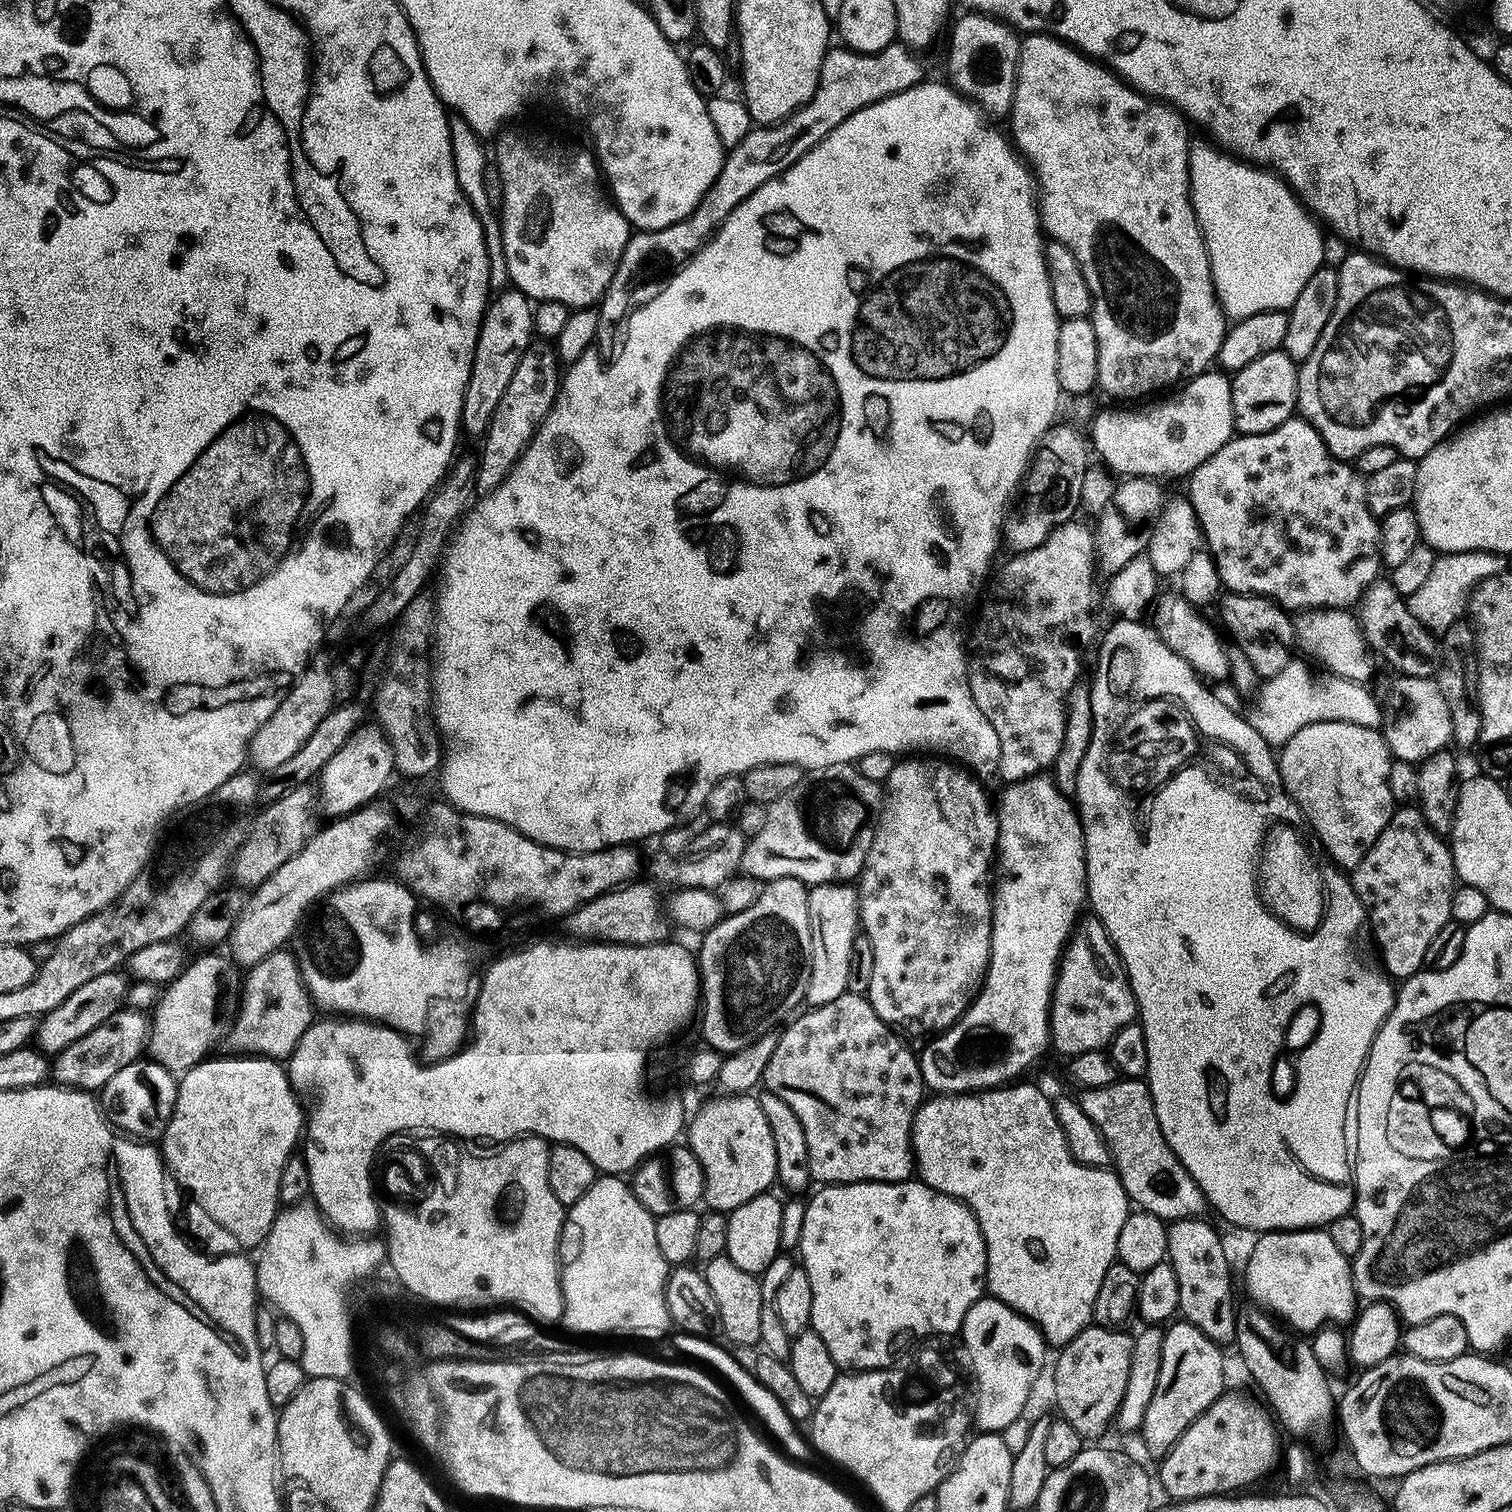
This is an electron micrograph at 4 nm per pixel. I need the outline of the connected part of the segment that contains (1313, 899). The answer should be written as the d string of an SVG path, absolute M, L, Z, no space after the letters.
M1273 831L1266 840L1263 852L1264 858L1260 860L1260 889L1261 897L1269 911L1275 913L1285 925L1301 934L1311 934L1320 928L1327 911L1326 882L1323 873L1319 872L1311 854L1303 842L1292 832L1280 834Z

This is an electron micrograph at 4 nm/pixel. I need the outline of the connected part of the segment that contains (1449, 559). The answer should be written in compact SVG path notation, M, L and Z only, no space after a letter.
M1461 552L1443 555L1433 569L1433 575L1418 594L1407 599L1408 607L1415 617L1422 621L1428 630L1443 634L1464 614L1467 615L1475 592L1493 578L1505 575L1508 571L1507 557L1488 552Z

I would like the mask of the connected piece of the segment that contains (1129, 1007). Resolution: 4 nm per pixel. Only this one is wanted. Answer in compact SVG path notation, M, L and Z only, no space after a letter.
M1095 914L1086 916L1076 926L1061 957L1052 999L1051 1028L1054 1032L1061 1030L1066 1044L1088 1041L1092 1043L1086 1046L1087 1051L1101 1052L1111 1047L1119 1031L1137 1021L1139 1008L1127 975L1120 970L1114 975L1107 974L1100 960L1100 955L1110 948L1105 924Z

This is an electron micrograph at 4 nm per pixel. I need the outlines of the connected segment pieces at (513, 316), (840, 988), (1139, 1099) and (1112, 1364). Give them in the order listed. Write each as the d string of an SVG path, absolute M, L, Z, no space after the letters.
M504 290L500 296L489 303L484 313L484 325L480 328L480 337L476 347L476 357L472 363L470 386L464 395L464 413L460 419L463 435L479 441L488 435L492 419L498 410L498 402L506 394L514 373L518 371L518 362L533 347L536 336L536 308L533 301L519 290Z
M839 882L813 887L809 898L809 920L812 923L812 973L809 976L806 1004L809 1009L814 1009L830 1002L838 1002L838 998L849 995L848 983L852 980L852 955L856 952L856 935L859 937L862 932L859 891L847 883Z
M1124 1078L1105 1088L1087 1089L1083 1094L1084 1112L1104 1135L1112 1152L1114 1171L1129 1201L1139 1211L1149 1212L1165 1222L1203 1220L1209 1215L1210 1205L1203 1190L1166 1142L1152 1101L1152 1091L1143 1079Z
M1089 1326L1085 1332L1078 1334L1078 1338L1074 1338L1074 1342L1063 1345L1061 1352L1064 1353L1056 1364L1056 1404L1060 1407L1059 1415L1085 1438L1102 1435L1104 1427L1107 1424L1109 1427L1120 1401L1124 1399L1134 1344L1121 1332Z

